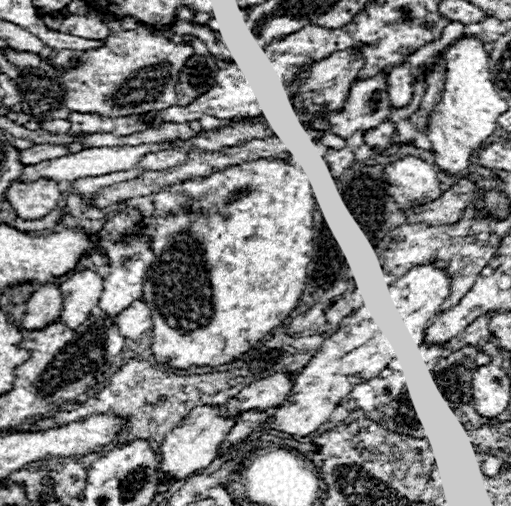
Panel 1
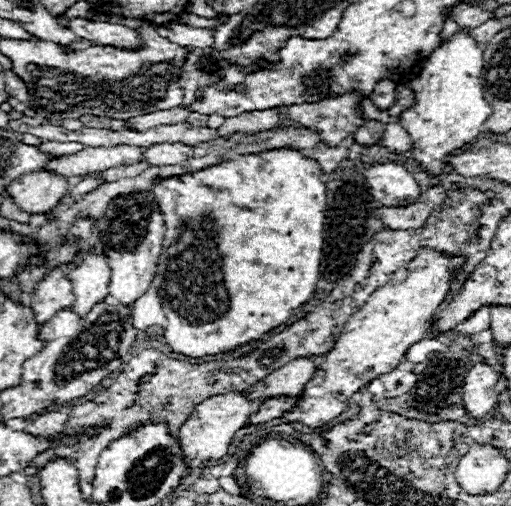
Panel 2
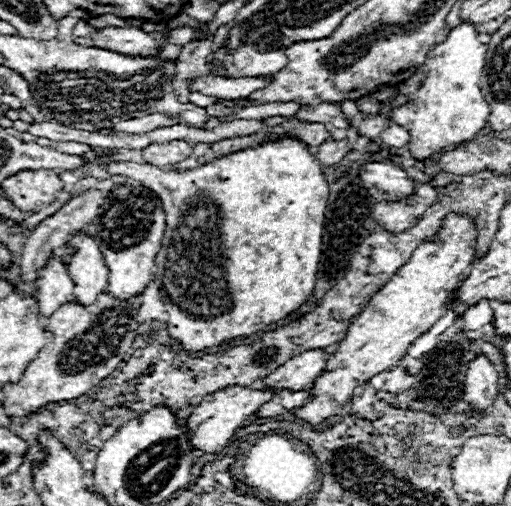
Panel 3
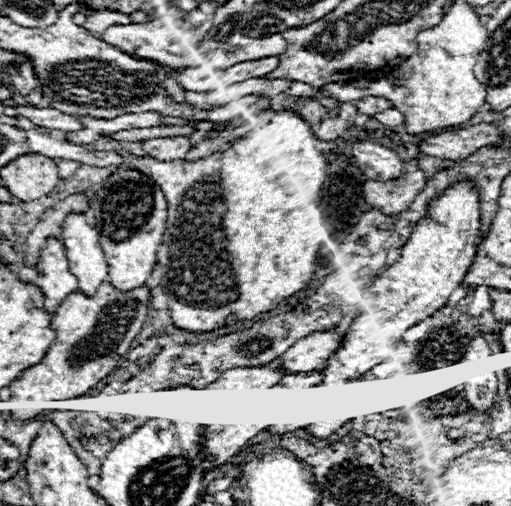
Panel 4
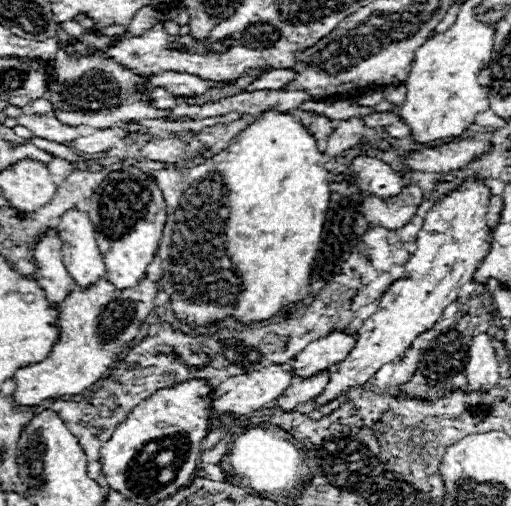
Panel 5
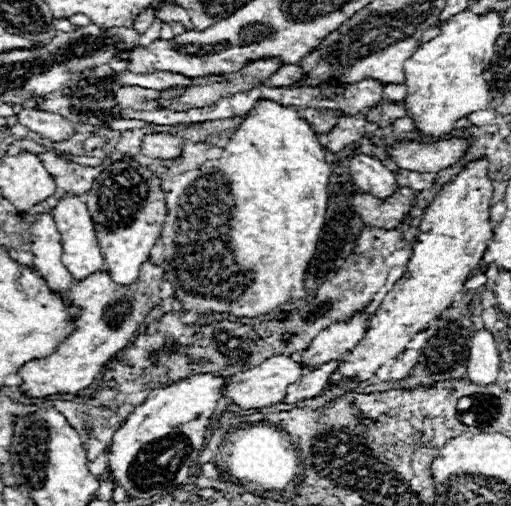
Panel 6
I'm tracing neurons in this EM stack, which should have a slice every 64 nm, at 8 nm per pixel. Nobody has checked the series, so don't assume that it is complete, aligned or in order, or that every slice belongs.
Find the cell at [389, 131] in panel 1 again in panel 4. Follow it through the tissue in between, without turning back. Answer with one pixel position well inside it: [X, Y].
[372, 105]

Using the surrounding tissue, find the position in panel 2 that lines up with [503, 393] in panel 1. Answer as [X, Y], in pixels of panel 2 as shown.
[492, 398]

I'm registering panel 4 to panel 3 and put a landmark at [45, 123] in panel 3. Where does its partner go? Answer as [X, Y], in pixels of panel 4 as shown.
[46, 111]

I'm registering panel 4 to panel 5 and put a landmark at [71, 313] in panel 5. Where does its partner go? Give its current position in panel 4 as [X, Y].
[73, 311]

